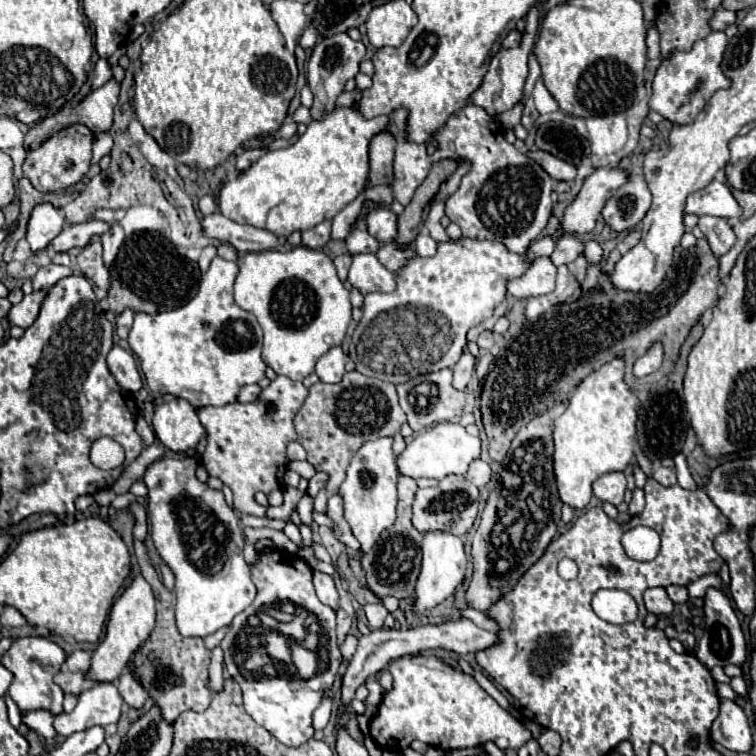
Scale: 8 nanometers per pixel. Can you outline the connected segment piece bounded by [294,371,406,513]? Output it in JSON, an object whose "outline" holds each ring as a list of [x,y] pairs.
{"outline":[[[350,371],[344,375],[342,383],[328,385],[320,381],[310,387],[310,395],[298,411],[294,425],[298,431],[298,443],[308,453],[308,461],[314,465],[316,471],[326,471],[330,475],[326,487],[314,497],[314,509],[318,513],[326,511],[328,497],[332,497],[342,485],[348,463],[362,447],[362,443],[378,437],[396,435],[404,421],[406,415],[398,405],[396,387],[388,381]]]}

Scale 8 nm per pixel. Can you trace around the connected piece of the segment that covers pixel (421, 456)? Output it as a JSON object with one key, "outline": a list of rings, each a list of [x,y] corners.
{"outline":[[[438,423],[434,429],[418,433],[418,437],[406,445],[404,453],[398,457],[398,471],[412,479],[420,479],[420,477],[442,479],[452,473],[464,475],[470,463],[480,457],[480,451],[482,451],[480,439],[468,435],[460,423]]]}

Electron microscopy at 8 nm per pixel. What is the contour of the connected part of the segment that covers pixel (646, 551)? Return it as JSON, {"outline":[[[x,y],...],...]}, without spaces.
{"outline":[[[634,527],[622,535],[622,547],[636,561],[652,561],[660,551],[660,535],[648,527]]]}

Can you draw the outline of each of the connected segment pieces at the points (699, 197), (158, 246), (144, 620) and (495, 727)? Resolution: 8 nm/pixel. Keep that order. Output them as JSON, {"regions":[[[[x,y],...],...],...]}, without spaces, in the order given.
{"regions":[[[[712,181],[708,187],[692,193],[686,203],[686,213],[716,215],[716,217],[740,217],[742,207],[736,203],[732,189],[722,181]]],[[[136,233],[130,235],[124,245],[120,247],[120,253],[116,257],[116,261],[110,267],[110,291],[106,295],[110,311],[114,313],[122,313],[124,309],[132,309],[134,313],[160,313],[160,311],[170,311],[176,307],[186,305],[198,291],[198,283],[200,283],[200,269],[198,263],[188,261],[186,257],[178,255],[176,247],[160,233]]],[[[138,573],[132,579],[132,583],[128,585],[128,589],[124,589],[124,593],[112,605],[110,619],[108,619],[108,625],[106,625],[106,637],[102,639],[98,649],[94,651],[92,667],[88,671],[88,677],[96,679],[96,681],[118,679],[118,675],[128,667],[128,663],[132,659],[132,653],[136,653],[136,649],[144,643],[144,639],[148,639],[148,635],[154,627],[154,621],[156,621],[156,607],[154,607],[152,587]]],[[[408,655],[390,663],[390,673],[394,675],[394,685],[384,693],[384,703],[378,705],[378,713],[370,719],[370,737],[374,743],[412,743],[414,739],[422,743],[456,743],[460,747],[476,747],[478,743],[494,741],[500,749],[520,749],[532,739],[530,731],[516,721],[506,709],[502,709],[472,675],[458,671],[434,655]]]]}

